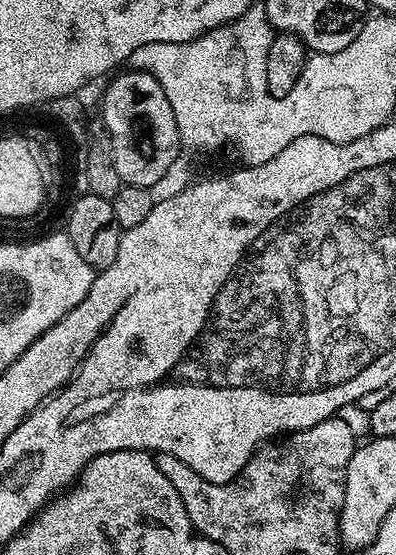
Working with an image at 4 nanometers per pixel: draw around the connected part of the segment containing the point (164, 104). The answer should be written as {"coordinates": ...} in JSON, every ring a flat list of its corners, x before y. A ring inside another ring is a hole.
{"coordinates":[[134,69,119,74,110,80,112,83,103,95,101,122,111,139,113,161,117,161,121,181,128,187,149,189,160,177,165,177,169,165,180,158,179,126,173,117,169,97,165,97,165,89,157,85,157,77]]}

